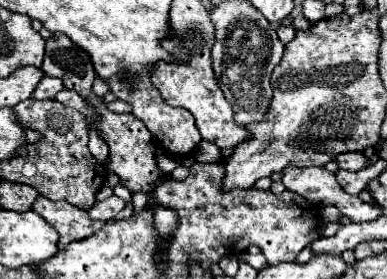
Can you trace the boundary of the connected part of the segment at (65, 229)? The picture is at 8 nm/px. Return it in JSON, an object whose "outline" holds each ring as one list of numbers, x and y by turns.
{"outline":[[39,197,33,205,33,211,57,229,61,251,67,249,67,245,73,241,91,237,105,225,103,221,89,219,85,209,79,209,65,201,49,201,47,197]]}

